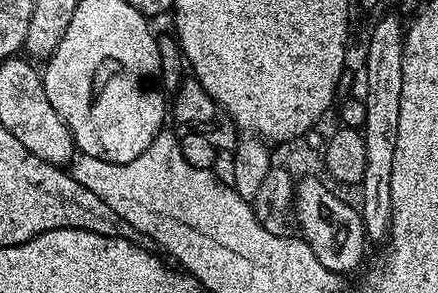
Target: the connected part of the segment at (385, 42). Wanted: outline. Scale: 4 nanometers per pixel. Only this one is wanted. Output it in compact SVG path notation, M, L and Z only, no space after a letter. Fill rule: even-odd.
M385 17L373 29L369 46L365 49L366 123L363 136L366 145L366 167L359 184L361 203L359 212L363 219L365 236L370 242L384 242L391 223L391 159L395 151L395 135L399 135L399 107L403 95L403 51L406 34L397 17Z

